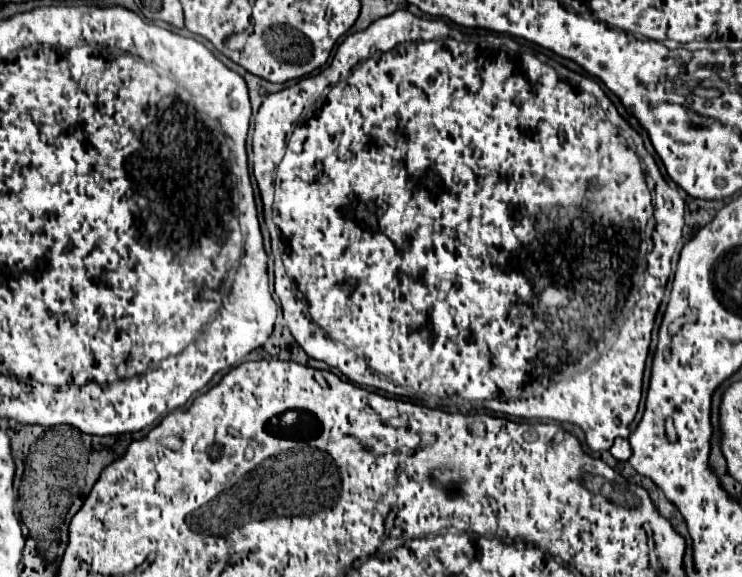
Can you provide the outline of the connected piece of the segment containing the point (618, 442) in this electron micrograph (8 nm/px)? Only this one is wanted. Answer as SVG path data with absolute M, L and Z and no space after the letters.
M616 438L616 440L614 440L614 446L610 448L610 454L612 454L616 460L626 462L626 460L630 458L630 454L632 454L632 448L630 448L630 444L628 444L626 438Z

